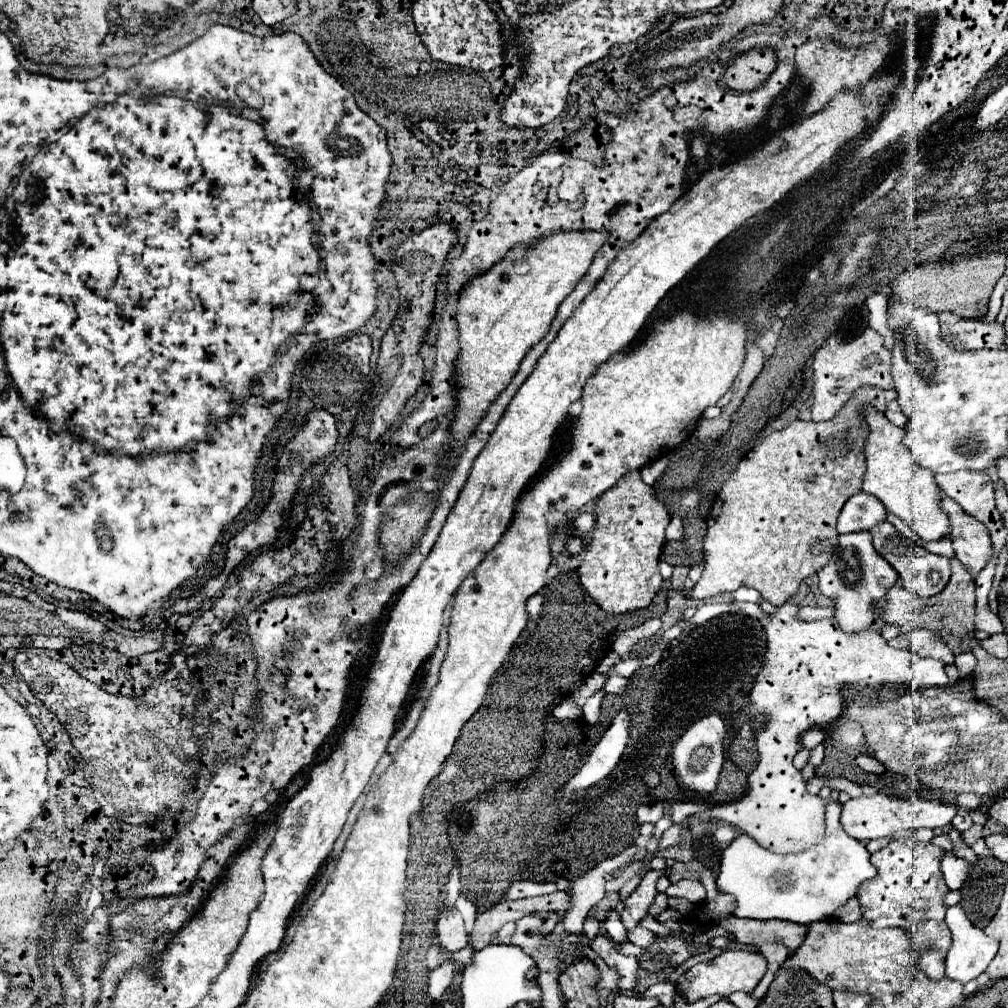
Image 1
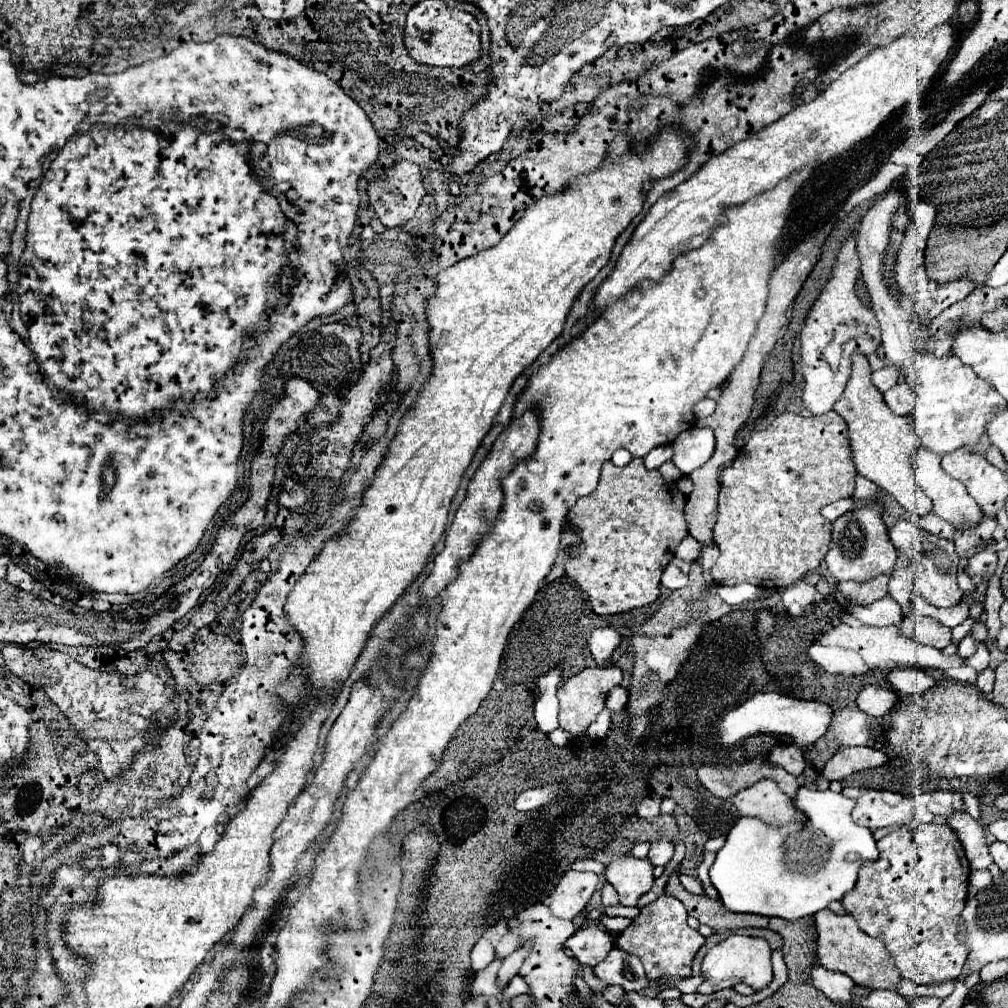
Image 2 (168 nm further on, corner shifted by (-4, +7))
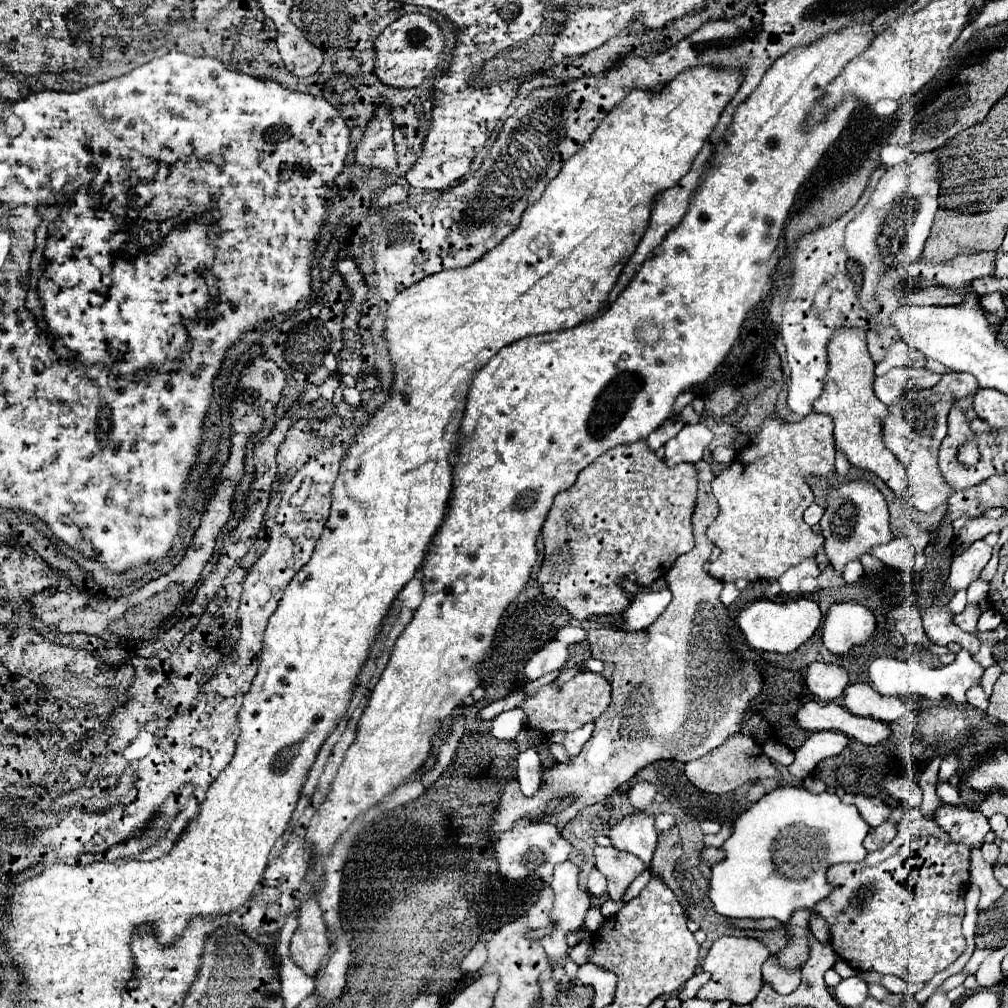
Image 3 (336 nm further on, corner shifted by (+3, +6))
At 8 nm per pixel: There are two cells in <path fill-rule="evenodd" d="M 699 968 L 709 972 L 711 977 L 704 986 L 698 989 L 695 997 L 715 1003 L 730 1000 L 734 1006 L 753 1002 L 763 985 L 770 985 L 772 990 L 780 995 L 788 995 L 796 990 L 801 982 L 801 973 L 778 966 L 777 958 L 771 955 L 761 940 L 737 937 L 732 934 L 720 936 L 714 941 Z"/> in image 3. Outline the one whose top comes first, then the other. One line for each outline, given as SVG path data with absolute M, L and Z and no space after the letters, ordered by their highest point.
M732 934L720 936L714 941L699 965L700 970L709 972L711 977L704 986L698 989L695 997L715 1003L730 1000L734 1006L743 1006L753 1002L763 987L761 968L770 955L771 953L761 940L737 937Z
M770 955L765 964L762 965L761 974L763 985L770 985L772 990L780 995L792 993L801 982L801 973L778 966L775 955Z

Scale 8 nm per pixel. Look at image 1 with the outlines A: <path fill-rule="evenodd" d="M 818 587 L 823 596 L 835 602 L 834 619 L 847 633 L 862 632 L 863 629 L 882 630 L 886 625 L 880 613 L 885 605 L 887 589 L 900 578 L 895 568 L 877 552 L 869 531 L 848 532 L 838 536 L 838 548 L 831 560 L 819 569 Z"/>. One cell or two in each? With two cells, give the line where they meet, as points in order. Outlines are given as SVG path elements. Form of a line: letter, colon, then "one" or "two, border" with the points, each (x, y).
A: one

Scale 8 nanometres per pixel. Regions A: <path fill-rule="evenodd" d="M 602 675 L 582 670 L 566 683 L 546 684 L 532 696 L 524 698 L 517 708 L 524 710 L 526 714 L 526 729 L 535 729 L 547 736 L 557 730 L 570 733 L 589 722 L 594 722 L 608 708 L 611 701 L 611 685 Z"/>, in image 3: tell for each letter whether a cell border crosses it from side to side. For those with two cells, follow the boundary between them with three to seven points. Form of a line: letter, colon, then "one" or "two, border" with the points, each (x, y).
A: one

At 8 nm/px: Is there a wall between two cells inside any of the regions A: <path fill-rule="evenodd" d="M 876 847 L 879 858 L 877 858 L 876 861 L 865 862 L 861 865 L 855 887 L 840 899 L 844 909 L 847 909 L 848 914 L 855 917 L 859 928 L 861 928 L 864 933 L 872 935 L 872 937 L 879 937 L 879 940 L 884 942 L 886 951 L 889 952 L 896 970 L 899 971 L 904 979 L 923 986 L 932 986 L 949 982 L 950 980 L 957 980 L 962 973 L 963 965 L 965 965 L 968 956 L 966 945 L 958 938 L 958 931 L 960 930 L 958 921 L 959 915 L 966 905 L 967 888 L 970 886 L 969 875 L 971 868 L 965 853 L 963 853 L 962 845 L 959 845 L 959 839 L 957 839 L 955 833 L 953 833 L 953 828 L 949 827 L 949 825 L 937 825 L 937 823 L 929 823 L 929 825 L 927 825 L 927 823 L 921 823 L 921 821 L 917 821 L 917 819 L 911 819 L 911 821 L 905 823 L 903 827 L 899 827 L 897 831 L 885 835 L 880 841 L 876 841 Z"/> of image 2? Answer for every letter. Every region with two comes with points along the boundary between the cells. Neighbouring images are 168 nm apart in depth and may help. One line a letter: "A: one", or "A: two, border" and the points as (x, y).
A: one

